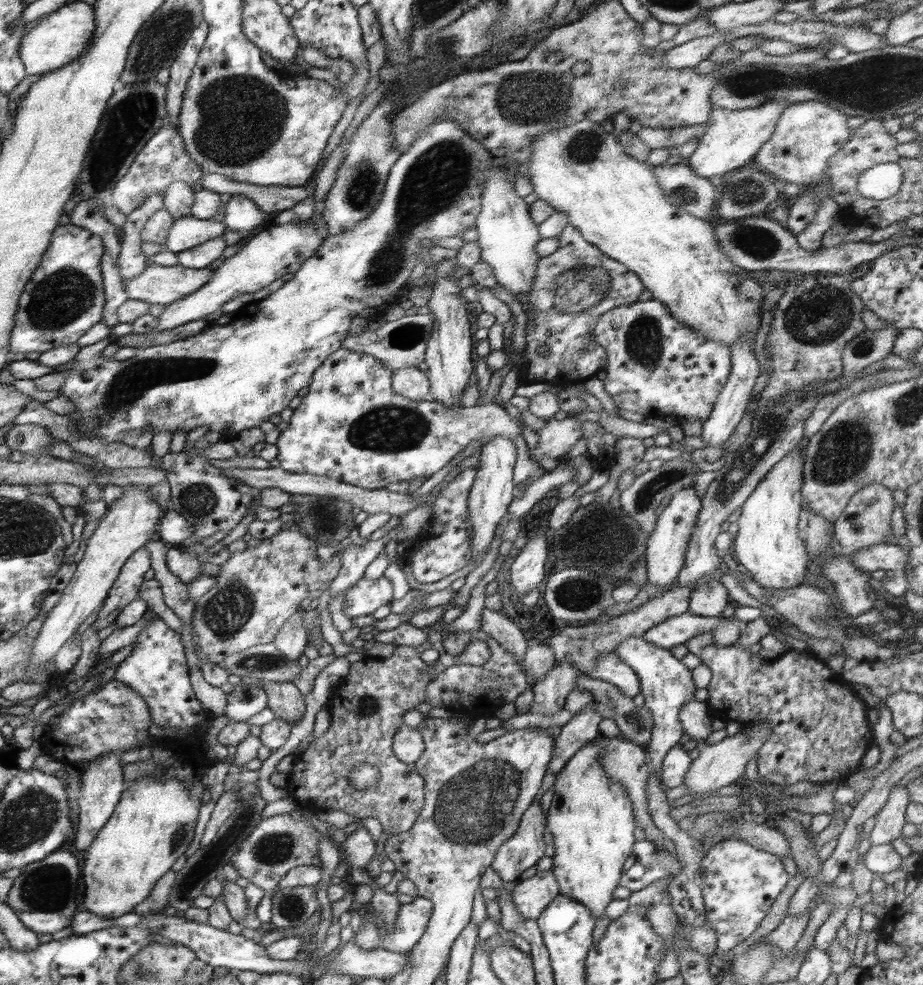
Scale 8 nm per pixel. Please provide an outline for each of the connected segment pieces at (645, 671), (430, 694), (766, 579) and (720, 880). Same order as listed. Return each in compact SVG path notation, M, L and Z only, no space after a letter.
M631 636L623 640L615 652L622 657L640 680L640 693L645 696L645 705L653 716L653 727L650 740L644 746L648 761L655 768L657 776L661 776L661 766L664 756L676 745L686 739L679 712L682 706L694 698L696 685L692 680L692 672L686 668L681 660L676 659L669 649L660 648L651 642L646 642L642 636Z
M482 629L472 632L449 633L449 636L443 640L443 645L447 652L457 656L464 651L465 646L468 646L471 640L478 638L486 641L490 650L489 660L480 667L460 664L436 675L426 685L425 702L430 703L433 707L442 706L454 710L456 713L463 713L465 717L472 720L484 716L489 719L496 713L496 708L514 702L524 692L528 684L523 667L517 663L513 654L508 654L497 640L494 640Z
M798 447L776 463L739 508L741 515L736 521L738 533L734 536L734 556L760 586L769 590L786 590L802 585L808 570L804 537L798 530L799 512L803 509L804 454L804 448Z
M740 839L716 843L703 856L699 877L704 885L702 895L708 911L706 919L718 941L715 952L718 956L729 953L756 932L790 878L781 857Z

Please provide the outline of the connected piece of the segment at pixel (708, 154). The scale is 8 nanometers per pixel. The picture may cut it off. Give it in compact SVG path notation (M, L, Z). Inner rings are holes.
M776 99L766 101L756 108L744 110L715 108L712 105L707 122L709 127L699 139L696 150L684 161L684 164L688 165L696 174L707 179L748 166L754 160L760 147L772 136L779 115L790 104L790 101Z

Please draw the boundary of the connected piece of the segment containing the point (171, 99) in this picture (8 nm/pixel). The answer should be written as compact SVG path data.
M206 21L200 23L187 38L182 50L174 60L170 69L170 80L167 83L167 96L165 107L168 109L168 116L171 123L177 127L177 121L183 104L183 94L187 90L187 82L191 80L192 71L204 47L205 40L210 29Z

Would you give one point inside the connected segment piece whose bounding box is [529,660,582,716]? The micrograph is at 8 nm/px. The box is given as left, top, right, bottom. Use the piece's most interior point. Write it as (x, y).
(550, 692)

